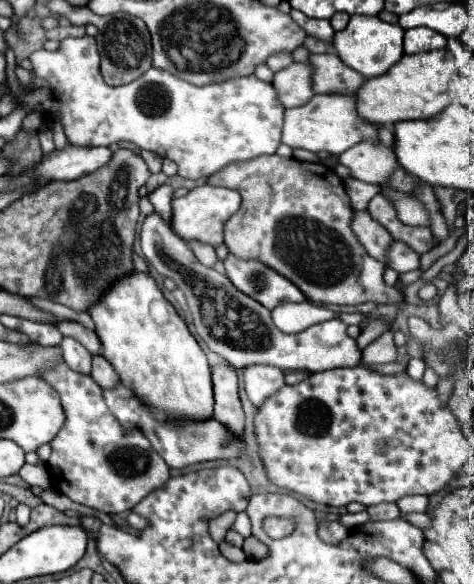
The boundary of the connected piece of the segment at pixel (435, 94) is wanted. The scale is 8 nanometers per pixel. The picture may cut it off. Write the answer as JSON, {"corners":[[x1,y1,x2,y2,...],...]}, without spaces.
{"corners":[[447,48,435,52,421,52,415,56,405,54,395,66,389,68,389,72,385,72,379,78,365,80,363,88,359,88,357,92,359,116,379,126,395,124,401,120,433,118,451,104,447,94,447,84,453,72,455,72,455,62]]}

